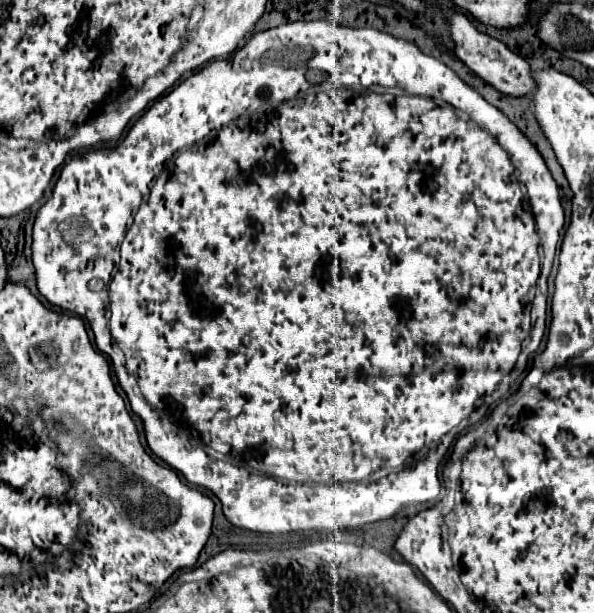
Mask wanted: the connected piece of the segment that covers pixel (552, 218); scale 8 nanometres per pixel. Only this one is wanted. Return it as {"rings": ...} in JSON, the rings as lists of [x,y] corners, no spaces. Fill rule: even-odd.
{"rings":[[[318,19],[318,21],[294,21],[294,23],[284,23],[284,25],[280,25],[280,27],[274,27],[274,29],[268,29],[268,31],[260,31],[260,33],[256,33],[256,35],[254,35],[254,37],[252,37],[252,39],[248,39],[248,41],[246,41],[246,45],[244,45],[244,47],[242,47],[242,49],[238,49],[238,51],[234,51],[234,53],[232,53],[232,55],[230,55],[230,57],[226,57],[226,59],[220,59],[220,61],[212,61],[212,63],[208,63],[208,65],[206,65],[206,67],[202,67],[202,69],[200,69],[200,71],[196,71],[196,73],[192,73],[192,75],[190,75],[190,77],[188,77],[188,79],[186,79],[186,81],[182,81],[182,83],[180,83],[180,85],[178,85],[178,87],[174,87],[174,89],[172,89],[172,91],[170,91],[170,93],[168,93],[168,95],[164,95],[164,97],[162,97],[162,99],[158,99],[158,101],[156,101],[156,103],[154,103],[154,105],[152,105],[152,107],[150,107],[150,109],[148,109],[148,111],[146,111],[146,113],[144,113],[144,115],[142,115],[142,117],[140,117],[140,119],[138,119],[138,121],[136,121],[136,123],[134,123],[134,125],[132,125],[132,129],[130,129],[130,131],[128,131],[128,135],[126,135],[126,139],[124,139],[124,141],[122,141],[122,143],[120,143],[120,145],[118,145],[118,147],[114,147],[114,149],[96,149],[96,151],[88,151],[88,153],[86,153],[86,155],[82,155],[82,157],[76,157],[76,159],[72,159],[72,161],[70,161],[70,163],[68,163],[68,165],[66,165],[66,167],[64,167],[64,169],[62,169],[62,173],[60,173],[60,179],[58,179],[58,183],[56,183],[56,185],[54,185],[54,191],[52,191],[52,197],[50,197],[50,199],[48,199],[48,201],[46,201],[46,203],[44,203],[44,205],[42,205],[42,209],[40,209],[40,211],[38,211],[38,215],[36,215],[36,223],[34,223],[34,235],[32,235],[32,237],[34,237],[34,243],[32,243],[32,261],[34,261],[34,267],[36,267],[36,279],[38,279],[38,291],[40,291],[40,293],[42,293],[42,295],[44,295],[44,297],[46,297],[46,299],[48,299],[48,303],[52,303],[52,305],[56,305],[56,307],[60,307],[60,309],[64,309],[64,311],[70,311],[70,313],[74,313],[74,315],[80,315],[80,317],[84,317],[84,319],[86,319],[86,321],[88,321],[88,323],[90,323],[90,327],[92,327],[92,331],[94,331],[94,335],[96,335],[96,345],[98,345],[98,349],[100,349],[100,351],[102,351],[102,353],[106,353],[106,355],[108,355],[108,357],[110,357],[110,359],[112,359],[112,365],[114,365],[114,373],[116,373],[116,377],[118,377],[118,383],[120,383],[120,385],[122,385],[122,389],[124,389],[124,391],[126,391],[126,393],[128,393],[128,391],[134,391],[134,397],[136,397],[136,399],[142,399],[142,403],[144,403],[144,407],[134,407],[134,405],[132,405],[132,411],[134,411],[134,413],[136,413],[136,415],[140,415],[140,417],[142,417],[142,421],[144,421],[144,433],[146,433],[146,443],[148,443],[148,447],[150,447],[150,449],[152,449],[152,453],[154,453],[154,455],[156,455],[156,457],[160,457],[160,459],[162,459],[162,461],[164,461],[164,463],[168,463],[168,465],[170,465],[170,467],[172,467],[172,469],[176,469],[176,471],[178,471],[178,473],[182,473],[182,477],[184,477],[184,479],[186,479],[186,481],[188,481],[188,483],[192,483],[192,485],[198,485],[198,487],[204,487],[204,489],[208,489],[208,491],[212,491],[212,493],[214,493],[214,495],[216,495],[216,497],[218,497],[218,499],[220,499],[220,501],[222,501],[222,511],[224,511],[224,515],[226,515],[226,519],[228,519],[228,521],[230,521],[230,523],[232,523],[232,525],[233,525],[233,526],[236,526],[236,527],[242,527],[242,529],[243,529],[243,530],[246,530],[246,531],[252,531],[252,532],[256,532],[256,533],[260,533],[260,534],[271,534],[271,535],[275,535],[275,536],[279,536],[279,535],[280,535],[280,534],[288,534],[288,533],[290,533],[290,531],[306,531],[306,529],[350,529],[350,527],[360,527],[360,525],[366,525],[366,523],[374,523],[374,521],[384,521],[384,519],[392,519],[392,517],[396,517],[396,515],[398,515],[398,513],[400,513],[400,511],[404,511],[404,509],[406,509],[406,507],[420,507],[420,505],[424,505],[424,503],[428,503],[428,501],[434,501],[434,499],[436,499],[436,497],[438,497],[438,493],[440,493],[440,481],[438,481],[438,465],[440,465],[440,461],[442,461],[442,459],[444,459],[444,455],[446,455],[446,451],[448,451],[448,447],[450,447],[450,443],[448,443],[448,445],[446,445],[446,443],[444,443],[444,445],[442,445],[442,437],[444,437],[444,435],[446,435],[446,433],[450,433],[450,431],[452,431],[452,429],[456,429],[456,427],[458,427],[458,425],[460,425],[460,423],[462,423],[462,421],[464,421],[464,419],[468,419],[468,417],[470,417],[470,413],[474,413],[474,411],[476,411],[476,409],[478,409],[478,407],[482,407],[482,403],[484,403],[484,397],[486,397],[486,395],[492,395],[492,393],[494,393],[494,389],[496,389],[496,387],[498,387],[498,383],[500,383],[500,381],[502,381],[502,377],[504,377],[504,375],[506,375],[506,373],[510,373],[510,371],[512,371],[512,369],[514,369],[514,365],[516,365],[516,359],[518,359],[518,355],[520,355],[520,349],[522,349],[522,341],[524,341],[524,339],[526,339],[526,337],[528,337],[528,335],[530,335],[530,337],[532,337],[532,341],[530,341],[530,345],[528,345],[528,349],[526,349],[526,351],[528,351],[528,353],[534,353],[534,351],[536,351],[536,349],[538,349],[538,345],[540,345],[540,341],[542,341],[542,335],[544,335],[544,331],[546,331],[546,325],[544,325],[544,319],[546,319],[546,303],[543,303],[543,302],[542,302],[542,303],[538,303],[538,302],[537,302],[537,308],[538,308],[538,309],[537,309],[537,310],[539,310],[539,308],[542,308],[542,309],[541,309],[541,311],[536,311],[536,312],[537,312],[537,313],[536,313],[536,321],[534,321],[534,325],[532,325],[532,331],[530,331],[530,309],[532,309],[532,301],[534,301],[534,293],[536,293],[536,281],[538,281],[538,293],[546,293],[546,289],[548,289],[548,287],[546,287],[546,279],[548,279],[548,277],[549,277],[549,275],[550,275],[550,272],[551,272],[551,270],[552,270],[552,261],[554,261],[554,257],[555,257],[555,254],[556,254],[556,245],[558,245],[558,241],[560,241],[560,233],[562,233],[562,227],[564,227],[564,211],[562,211],[562,205],[560,205],[560,195],[559,195],[559,189],[558,189],[558,186],[557,186],[557,183],[556,183],[556,181],[554,181],[554,179],[552,179],[552,175],[550,175],[550,171],[548,171],[548,167],[546,167],[546,163],[544,163],[544,159],[542,159],[542,155],[540,155],[540,153],[538,153],[538,151],[536,151],[536,147],[534,147],[534,145],[532,145],[532,143],[530,143],[530,141],[528,141],[528,139],[526,139],[526,137],[524,137],[524,135],[522,135],[522,133],[520,133],[520,131],[518,131],[518,127],[516,127],[516,125],[514,125],[514,123],[510,123],[510,121],[508,121],[508,117],[506,117],[506,115],[504,115],[504,113],[500,113],[500,111],[498,111],[498,109],[496,109],[496,107],[494,107],[494,105],[490,105],[490,103],[488,103],[488,101],[486,101],[486,99],[484,99],[484,97],[482,97],[482,95],[480,95],[480,93],[478,93],[478,91],[476,91],[476,89],[472,89],[472,87],[470,87],[470,85],[468,85],[468,83],[464,83],[464,81],[462,81],[462,79],[460,79],[460,77],[458,77],[458,75],[456,75],[456,73],[454,73],[454,71],[452,71],[452,69],[450,69],[450,67],[446,67],[446,65],[444,65],[444,63],[442,63],[442,61],[440,61],[440,59],[436,59],[436,57],[432,57],[432,55],[426,55],[426,53],[424,53],[424,51],[422,51],[422,49],[418,49],[418,47],[416,47],[416,45],[414,45],[414,43],[410,43],[410,41],[406,41],[406,39],[398,39],[398,37],[392,37],[392,35],[390,35],[390,33],[384,33],[384,31],[378,31],[378,29],[372,29],[372,27],[342,27],[342,25],[336,25],[336,23],[332,23],[332,21],[328,21],[328,19]],[[518,181],[519,181],[519,182],[520,182],[520,183],[524,183],[524,185],[526,185],[526,191],[528,191],[528,199],[530,199],[530,203],[532,203],[532,209],[534,209],[534,215],[532,215],[532,211],[530,211],[530,205],[528,205],[528,199],[526,199],[526,195],[524,195],[524,193],[522,193],[522,189],[520,189],[520,183],[518,183]],[[78,215],[82,215],[82,217],[86,217],[86,219],[88,219],[88,221],[90,221],[90,223],[92,223],[92,227],[94,227],[94,231],[96,231],[96,235],[94,235],[94,237],[92,237],[92,241],[88,241],[88,243],[82,243],[82,245],[70,245],[70,243],[66,243],[66,241],[64,241],[64,239],[62,239],[62,233],[60,233],[60,231],[58,231],[58,225],[60,225],[60,223],[62,223],[62,221],[64,221],[64,219],[68,219],[68,217],[78,217]],[[538,235],[539,235],[539,238],[540,238],[540,245],[541,245],[541,246],[542,246],[542,261],[541,261],[541,273],[540,273],[540,259],[538,259]],[[120,243],[122,243],[122,247],[120,247],[120,265],[118,265],[118,271],[116,271],[116,275],[114,275],[114,277],[112,277],[112,272],[113,272],[113,269],[114,269],[114,261],[112,261],[112,251],[114,251],[114,249],[116,249],[116,247],[118,247],[118,245],[120,245]],[[108,289],[110,289],[110,313],[112,313],[112,315],[110,315],[110,329],[112,329],[112,335],[114,335],[114,339],[116,339],[116,343],[118,343],[118,345],[114,345],[114,339],[112,339],[112,335],[110,335],[110,329],[108,329],[108,325],[106,325],[106,317],[104,317],[104,313],[106,313],[106,305],[108,305]],[[152,405],[154,405],[154,407],[158,407],[158,409],[162,409],[162,411],[164,411],[164,413],[168,413],[168,417],[170,417],[170,419],[180,419],[180,431],[182,431],[182,435],[178,435],[178,433],[176,433],[176,431],[174,431],[174,435],[172,435],[172,431],[170,431],[170,429],[166,429],[166,427],[164,427],[164,425],[162,425],[162,418],[161,418],[161,415],[160,415],[160,413],[158,413],[158,411],[157,411],[157,410],[156,410],[156,409],[154,409],[154,407],[152,407]],[[186,435],[190,435],[190,437],[192,437],[192,439],[196,439],[196,441],[202,441],[202,445],[192,445],[192,443],[190,443],[190,439],[188,439],[188,437],[186,437]]]}

